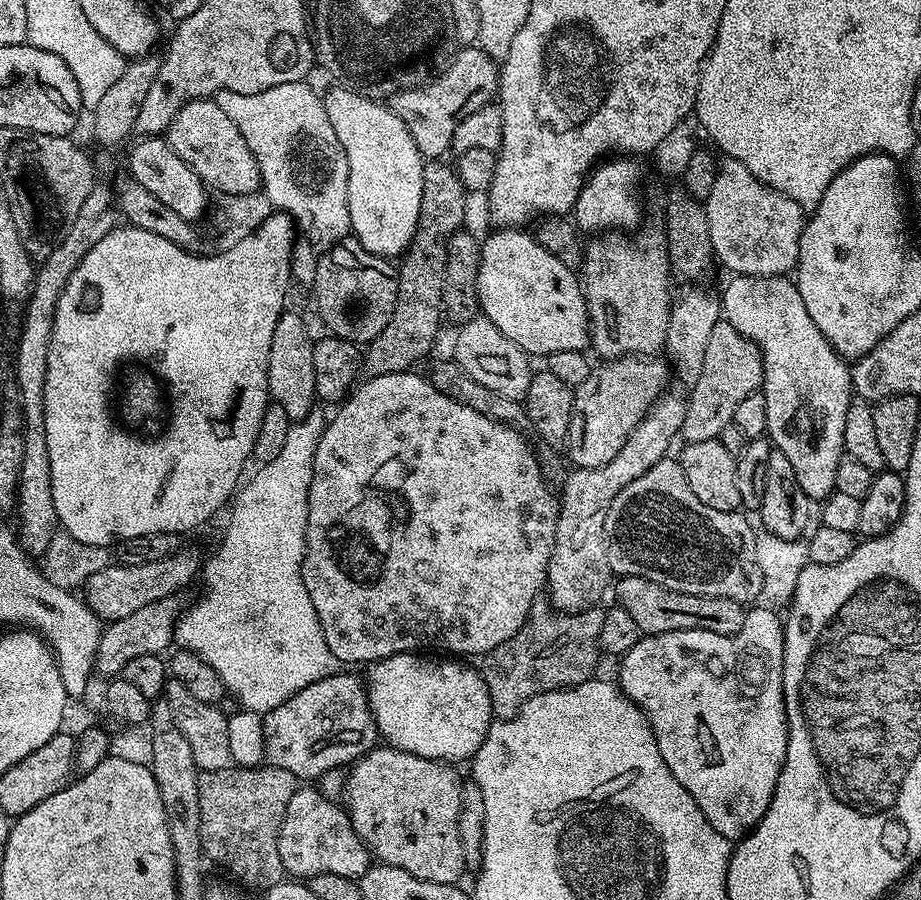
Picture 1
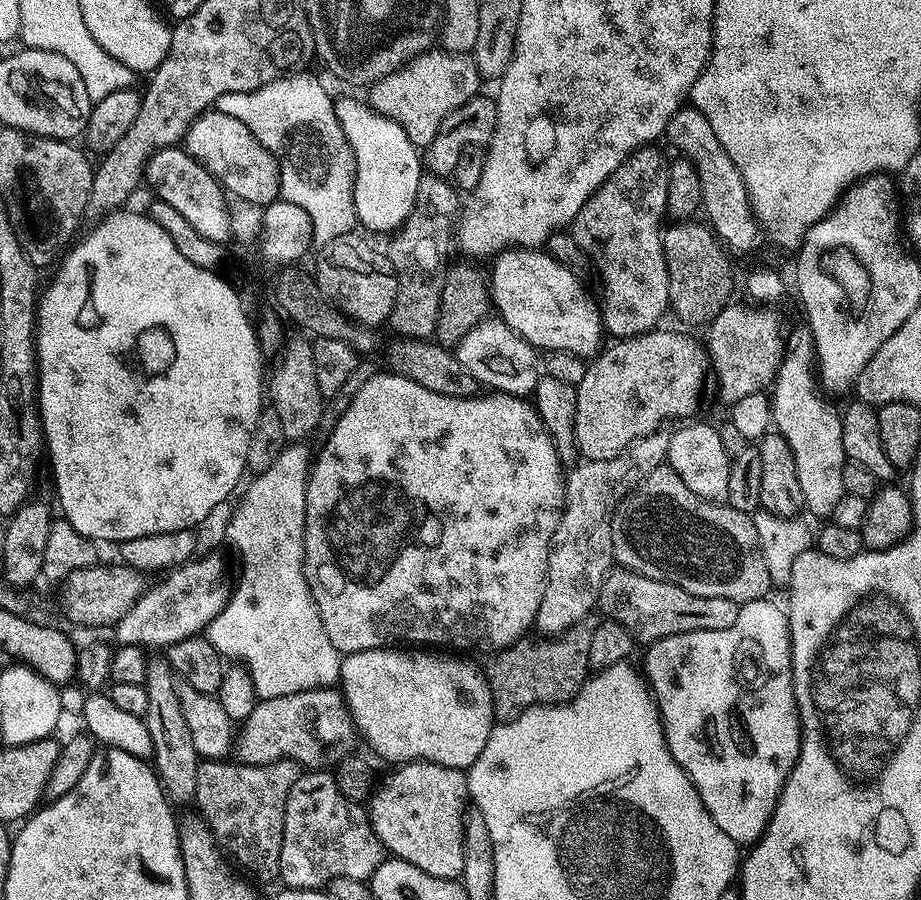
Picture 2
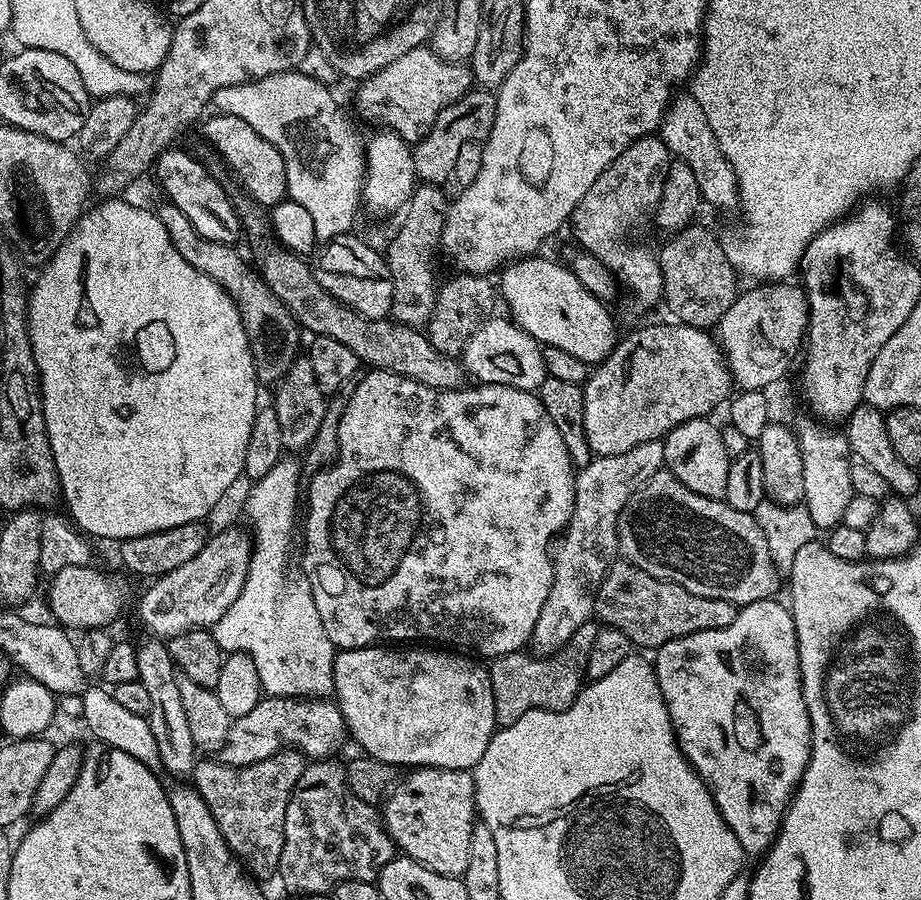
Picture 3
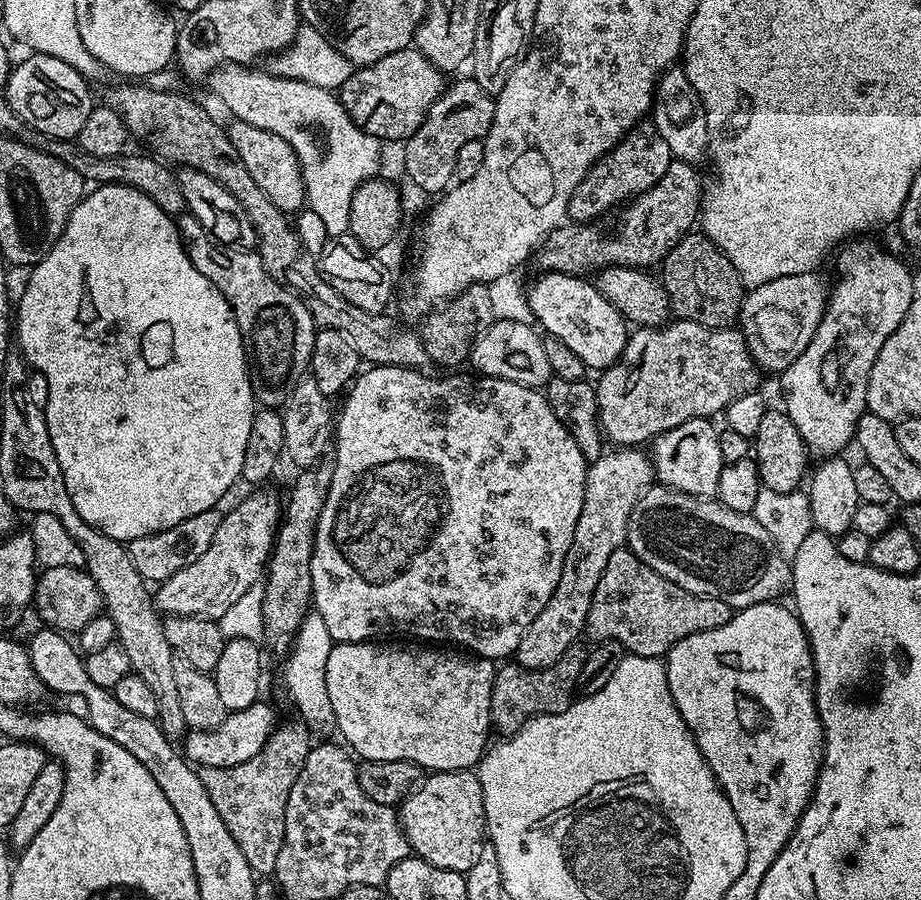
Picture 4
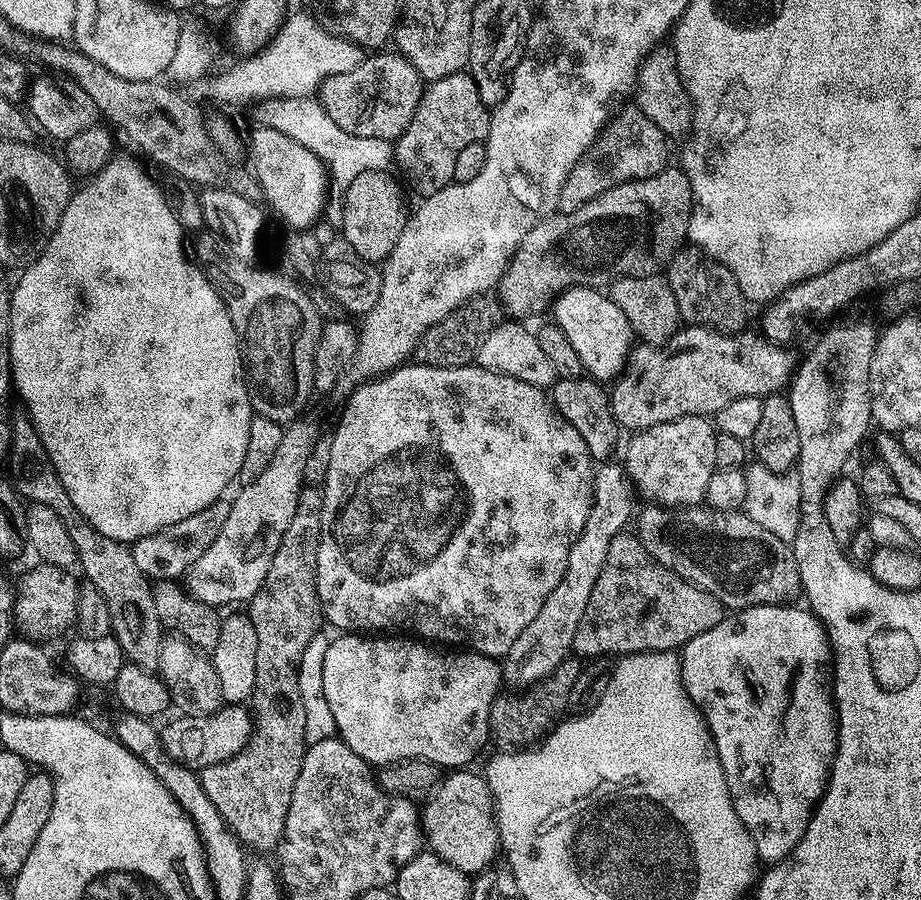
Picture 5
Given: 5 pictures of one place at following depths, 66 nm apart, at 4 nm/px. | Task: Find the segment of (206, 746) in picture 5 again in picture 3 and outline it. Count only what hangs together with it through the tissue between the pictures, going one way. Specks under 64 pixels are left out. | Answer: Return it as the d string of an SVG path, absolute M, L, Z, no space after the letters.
M265 695L254 710L233 719L228 741L218 749L218 760L230 768L241 768L292 749L313 761L326 760L337 755L335 752L349 736L344 715L335 699Z

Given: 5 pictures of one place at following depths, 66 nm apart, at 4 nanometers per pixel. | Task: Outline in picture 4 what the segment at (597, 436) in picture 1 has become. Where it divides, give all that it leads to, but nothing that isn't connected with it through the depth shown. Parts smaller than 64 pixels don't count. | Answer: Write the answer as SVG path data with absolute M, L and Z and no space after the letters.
M673 319L671 322L658 328L641 328L637 327L635 331L629 335L626 346L622 350L622 354L617 358L615 364L609 368L603 369L599 373L600 381L595 381L596 401L598 402L598 414L600 415L600 430L604 433L609 441L613 440L616 446L644 446L653 438L660 436L663 432L674 430L678 426L682 426L682 422L693 420L694 418L712 418L723 413L725 408L730 406L730 402L734 402L734 398L742 398L742 394L757 391L761 386L760 375L761 369L758 367L755 358L748 350L748 341L743 332L735 327L726 328L707 328L700 325L696 321Z

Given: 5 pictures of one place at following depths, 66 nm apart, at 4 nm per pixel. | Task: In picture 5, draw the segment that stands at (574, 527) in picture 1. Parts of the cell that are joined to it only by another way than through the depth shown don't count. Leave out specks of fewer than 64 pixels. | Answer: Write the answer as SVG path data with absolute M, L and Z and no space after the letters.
M604 462L595 469L592 477L590 518L586 518L582 534L572 544L570 558L566 562L566 574L562 574L562 582L558 582L558 586L550 590L550 598L542 602L542 610L538 610L534 622L530 622L530 626L526 626L522 634L518 634L514 646L510 646L508 655L503 657L502 676L507 683L508 680L512 683L509 685L536 684L550 675L563 660L569 659L580 623L588 612L586 602L590 602L594 582L598 582L598 574L602 574L602 566L606 562L606 554L610 554L614 538L629 527L637 507L636 500L638 501L637 489L623 463Z

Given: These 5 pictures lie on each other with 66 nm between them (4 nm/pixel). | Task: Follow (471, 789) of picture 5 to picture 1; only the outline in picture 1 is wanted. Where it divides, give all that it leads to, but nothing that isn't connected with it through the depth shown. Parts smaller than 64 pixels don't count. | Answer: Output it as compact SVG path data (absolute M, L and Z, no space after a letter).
M377 746L365 756L360 757L351 765L348 772L348 786L346 789L346 811L357 834L362 842L370 849L371 855L381 864L389 864L398 870L406 870L406 874L414 874L414 878L422 878L426 882L438 882L439 884L456 884L459 876L466 872L464 859L462 858L462 842L458 838L458 810L460 809L460 785L462 776L455 772L451 763L442 760L431 760L415 756L409 752L403 752L397 748Z

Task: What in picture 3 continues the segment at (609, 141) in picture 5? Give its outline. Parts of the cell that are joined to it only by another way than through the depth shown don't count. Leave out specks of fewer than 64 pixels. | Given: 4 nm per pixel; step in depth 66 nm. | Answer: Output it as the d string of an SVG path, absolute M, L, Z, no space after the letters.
M653 134L638 138L602 174L598 182L586 190L586 198L578 202L572 211L570 229L576 237L575 243L590 253L602 266L611 270L619 287L624 288L636 299L640 308L652 308L661 303L664 295L660 257L644 244L628 244L628 235L655 213L658 202L668 181L668 168L673 155L668 151L659 135Z

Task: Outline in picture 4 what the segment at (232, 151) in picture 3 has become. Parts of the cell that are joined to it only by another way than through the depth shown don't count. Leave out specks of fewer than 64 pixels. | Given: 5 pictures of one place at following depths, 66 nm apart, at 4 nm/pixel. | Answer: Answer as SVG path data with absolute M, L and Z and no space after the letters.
M233 119L231 123L226 128L230 142L234 150L238 150L238 158L242 158L246 170L250 170L250 178L258 182L262 194L266 194L266 198L270 198L270 202L274 202L274 206L278 206L281 212L299 213L306 204L304 180L300 177L300 163L291 146L270 130L262 130L237 119Z

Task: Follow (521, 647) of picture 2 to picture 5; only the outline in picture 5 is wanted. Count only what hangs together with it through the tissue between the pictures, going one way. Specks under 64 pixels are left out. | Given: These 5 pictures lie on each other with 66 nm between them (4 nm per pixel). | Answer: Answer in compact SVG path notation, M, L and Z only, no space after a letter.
M569 658L536 684L529 684L523 690L508 690L512 692L505 691L497 695L490 706L488 719L491 735L495 739L497 736L504 746L528 746L539 741L569 711L570 694L574 690L574 682L578 682L581 667L579 659Z

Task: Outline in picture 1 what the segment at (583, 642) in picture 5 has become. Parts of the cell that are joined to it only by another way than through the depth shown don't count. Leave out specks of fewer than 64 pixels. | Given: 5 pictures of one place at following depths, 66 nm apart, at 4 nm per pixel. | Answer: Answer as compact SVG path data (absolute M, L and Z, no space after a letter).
M637 576L619 577L615 581L614 592L615 588L615 603L624 608L626 614L634 618L634 622L638 622L638 630L641 634L657 636L674 630L710 630L710 634L733 636L735 632L742 630L745 605L734 602L730 598L682 594L678 590L663 588L660 584Z

